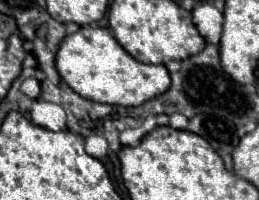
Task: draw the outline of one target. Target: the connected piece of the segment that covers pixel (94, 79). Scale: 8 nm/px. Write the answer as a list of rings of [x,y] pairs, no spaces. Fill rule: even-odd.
[[[83,25],[73,35],[67,35],[57,53],[55,53],[55,67],[61,79],[83,99],[95,103],[111,103],[111,105],[125,105],[135,107],[143,105],[145,101],[165,93],[169,89],[169,71],[165,65],[147,65],[135,61],[111,35],[109,29]]]

